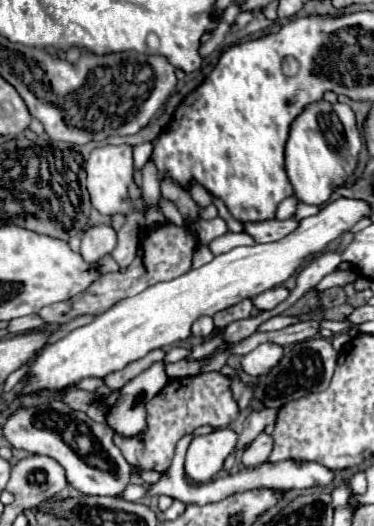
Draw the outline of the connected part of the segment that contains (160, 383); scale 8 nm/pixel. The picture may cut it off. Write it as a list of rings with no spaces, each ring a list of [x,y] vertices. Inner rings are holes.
[[[164,362],[152,364],[120,390],[120,398],[110,410],[106,422],[124,436],[138,434],[140,422],[146,422],[146,402],[152,400],[166,386],[166,382],[168,376],[164,372]]]

